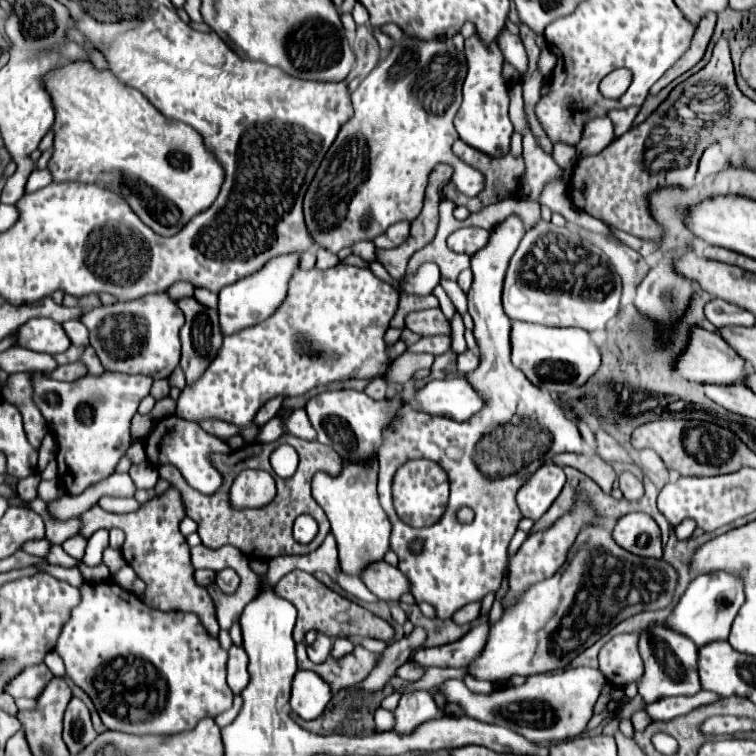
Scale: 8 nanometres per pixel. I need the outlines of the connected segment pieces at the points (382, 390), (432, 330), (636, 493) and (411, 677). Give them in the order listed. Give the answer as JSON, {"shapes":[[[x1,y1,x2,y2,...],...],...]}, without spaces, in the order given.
{"shapes":[[[378,376,378,378,370,380,364,392,366,392,368,396,376,398,376,400,380,400,380,398,386,398,386,380,384,380,384,376]],[[422,310,422,312,412,312,406,316,406,328,426,336,426,334,446,334,450,336,450,322,444,318,442,310]],[[624,472,620,476,620,490,622,490,622,494,624,494,626,500,634,500,636,502,636,500,640,500,644,496,644,484,642,484,642,480,638,480,630,472]],[[404,664,398,672,396,672,396,676,400,676,402,680,408,680,408,682,416,682,416,680,420,680,422,676,424,676,424,668,420,668,420,666,416,666,416,664]]]}

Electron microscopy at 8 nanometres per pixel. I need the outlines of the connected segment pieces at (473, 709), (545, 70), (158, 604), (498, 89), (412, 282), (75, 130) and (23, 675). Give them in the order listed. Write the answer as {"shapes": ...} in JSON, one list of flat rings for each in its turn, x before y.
{"shapes":[[[578,666,566,668,558,674,534,674,524,686,496,688,490,696,472,694,464,680,446,680,440,690,450,702,460,704,470,718,506,726,538,744,562,742,586,732,588,722,594,716,594,704,600,696,600,670]],[[544,48,542,54,540,54,540,62,538,62,540,72,542,72,544,76,550,76,550,72,554,70,554,64,556,64,556,56,554,56,548,48]],[[170,488,164,496,146,502,138,512,130,514,112,514,102,510,98,504,88,508,78,516,80,530,78,534,90,538,100,528,122,528,126,534,122,554,124,560,134,568,138,578,146,582,146,592,142,596,144,604,164,612,192,612,200,618,202,626,210,636,218,636,220,628,216,622,216,612,212,598,208,596,206,588,194,582,194,568,190,564,190,546,186,544,178,524,184,518,182,498,176,488]],[[478,34,466,38,464,44,466,60,468,60,468,76,464,80,464,102,454,118,456,132,460,138,480,152,486,152,488,156,502,156,508,152,510,136,514,132,512,120,508,116,510,106,510,94,508,94,508,82,504,78,504,54,498,46,498,40,486,44]],[[424,262,414,274,402,280,402,290,406,294,428,296,440,284,440,268,434,262]],[[72,62,70,66,46,74,46,88,56,110,54,154,48,164,54,182,78,180,116,190,140,220,158,232,182,230,192,216,200,214,216,200,224,182,224,170,214,156,206,154,200,134,188,124,164,118,144,94,118,82,112,72,98,72,90,62]],[[34,664,34,666,26,666,26,670,22,670,20,674,16,674,8,684,6,690,10,696,20,698,38,698,38,694,44,690,44,686,54,678,54,674,46,668,46,664]]]}

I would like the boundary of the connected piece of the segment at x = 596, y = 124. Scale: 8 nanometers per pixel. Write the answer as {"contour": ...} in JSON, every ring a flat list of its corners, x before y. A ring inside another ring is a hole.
{"contour":[[604,116,604,118,592,118,592,120,586,122,586,126,582,130,582,138,576,144,578,156,598,154,612,140,614,140,614,124,612,124,612,120,608,116]]}

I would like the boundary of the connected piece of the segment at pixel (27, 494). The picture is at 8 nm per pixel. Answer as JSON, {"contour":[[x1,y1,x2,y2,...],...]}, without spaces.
{"contour":[[28,476,28,478,20,480,18,486,16,486,18,496,20,496,24,502,30,502,30,500,38,498,38,484,40,484,40,480,42,480,40,476]]}

